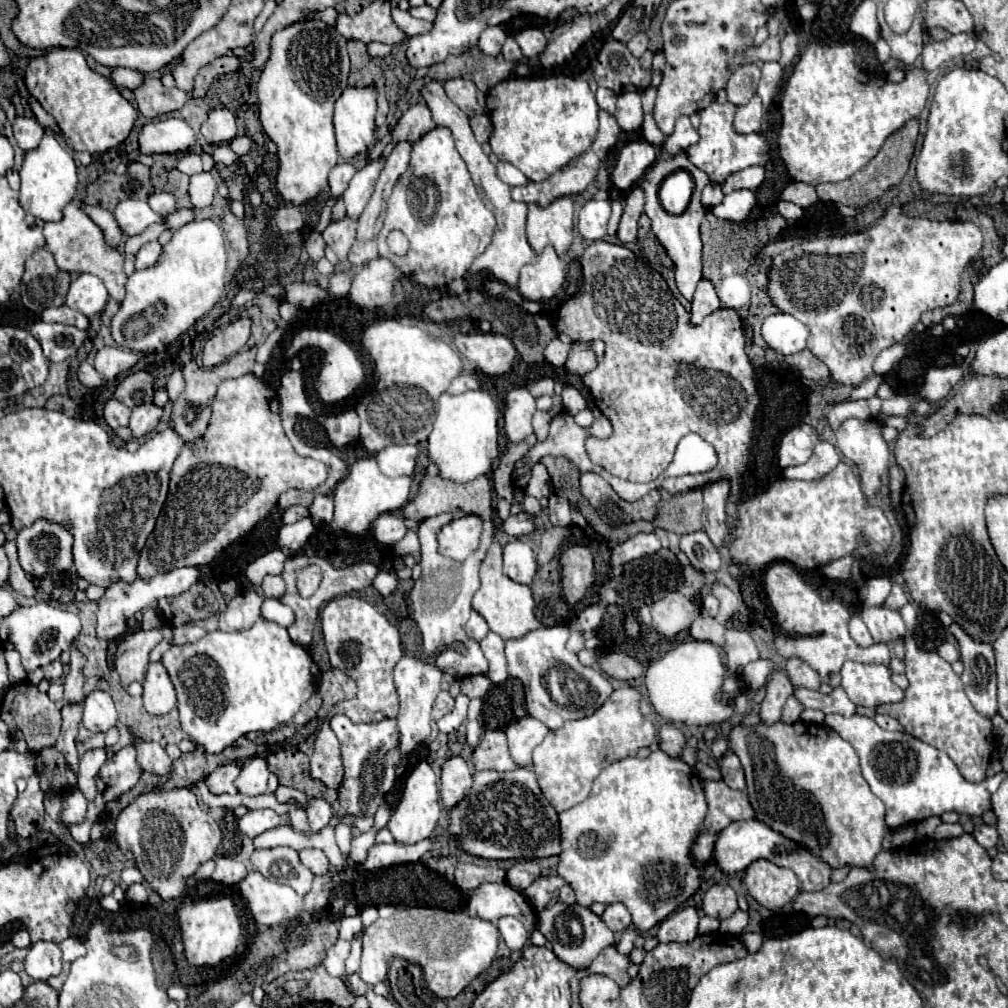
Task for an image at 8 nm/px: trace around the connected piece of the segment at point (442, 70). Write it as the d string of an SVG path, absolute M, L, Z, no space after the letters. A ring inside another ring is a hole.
M470 49L462 55L450 55L446 61L436 63L430 67L428 77L438 81L448 81L454 77L470 79L478 85L482 93L492 89L502 79L510 77L514 63L506 61L502 55L498 57L486 57L478 49Z

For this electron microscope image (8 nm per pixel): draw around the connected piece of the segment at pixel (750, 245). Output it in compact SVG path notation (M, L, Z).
M772 215L768 219L758 219L754 223L734 223L734 221L722 221L722 225L710 225L708 219L702 221L700 235L702 235L702 275L712 281L716 287L716 293L720 297L720 305L726 309L736 309L742 319L746 319L746 311L750 305L750 289L746 281L746 269L758 255L758 251L774 239L782 227L786 225L779 215Z

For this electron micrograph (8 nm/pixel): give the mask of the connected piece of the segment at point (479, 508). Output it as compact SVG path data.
M424 477L424 481L420 483L420 491L418 495L402 509L404 517L416 519L416 521L424 521L428 517L440 515L440 513L454 513L458 509L462 509L464 513L476 513L484 519L492 519L492 487L488 477L478 477L476 481L464 483L464 485L456 485L452 481L444 481L442 477Z

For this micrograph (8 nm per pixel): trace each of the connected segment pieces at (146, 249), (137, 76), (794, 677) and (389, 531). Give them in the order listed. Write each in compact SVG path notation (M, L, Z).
M150 241L136 253L136 269L148 269L152 267L162 253L162 245L158 241Z
M116 69L110 77L110 81L122 89L122 87L128 87L128 89L138 89L146 79L146 73L140 73L140 71L134 71L134 69Z
M790 657L788 659L788 663L786 663L786 675L788 675L788 679L790 679L790 683L794 685L794 687L806 687L806 689L818 689L820 687L820 677L818 677L818 673L812 669L812 667L808 667L802 659L798 659L798 657Z
M384 513L380 515L374 525L372 525L372 531L374 531L374 537L378 543L382 545L388 545L388 547L394 547L404 535L406 535L406 525L402 523L402 519L394 513Z

